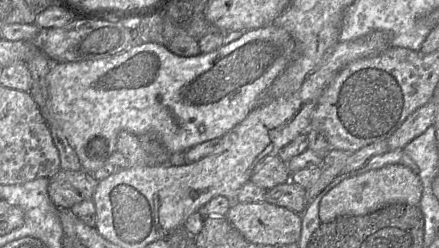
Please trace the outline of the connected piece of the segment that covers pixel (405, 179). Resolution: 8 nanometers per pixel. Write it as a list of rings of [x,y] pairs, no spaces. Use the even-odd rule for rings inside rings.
[[[390,164],[342,180],[321,199],[319,219],[321,223],[327,223],[340,216],[366,215],[394,203],[418,206],[421,194],[422,183],[417,173],[404,165]]]

